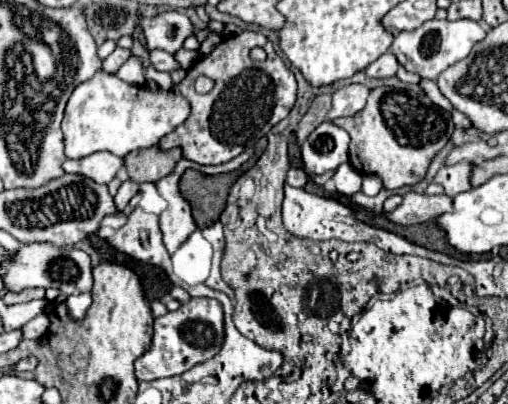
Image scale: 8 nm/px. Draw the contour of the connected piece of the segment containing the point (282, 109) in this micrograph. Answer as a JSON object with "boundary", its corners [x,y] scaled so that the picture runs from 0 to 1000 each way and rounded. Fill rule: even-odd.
{"boundary":[[[478,77],[470,87],[443,92],[411,141],[384,151],[384,161],[368,181],[368,196],[344,210],[344,220],[372,245],[376,290],[341,329],[325,334],[313,349],[313,364],[356,364],[360,389],[396,408],[443,403],[482,369],[498,364],[510,339],[526,334],[553,295],[569,285],[585,240],[577,176],[541,131],[537,106],[522,87],[502,77]],[[498,116],[518,116],[526,126],[526,146],[490,146],[490,126]],[[392,186],[407,186],[423,200],[423,215],[407,235],[392,235],[380,215]]]}

